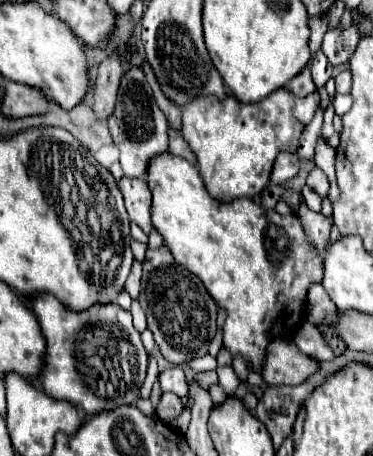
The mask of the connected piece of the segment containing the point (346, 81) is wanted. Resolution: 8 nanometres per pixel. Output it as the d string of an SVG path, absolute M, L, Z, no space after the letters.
M343 71L335 77L335 85L337 85L337 93L341 95L347 95L349 89L351 89L351 73L349 71Z

